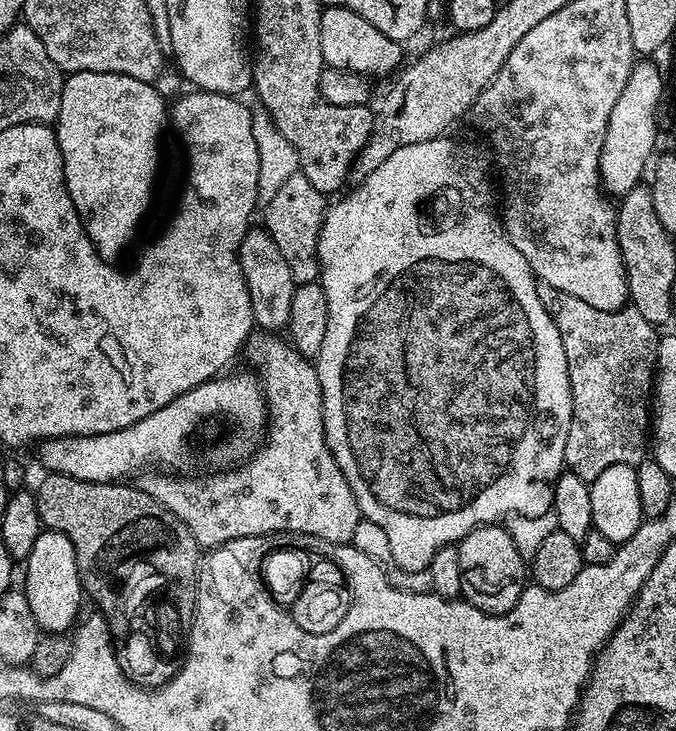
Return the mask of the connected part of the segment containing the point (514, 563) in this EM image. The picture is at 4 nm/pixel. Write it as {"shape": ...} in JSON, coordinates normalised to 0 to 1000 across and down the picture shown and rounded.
{"shape":[[[744,715],[714,717],[685,733],[673,746],[678,774],[683,780],[680,815],[707,834],[743,843],[766,824],[778,803],[778,763],[766,758],[760,736],[754,736]]]}

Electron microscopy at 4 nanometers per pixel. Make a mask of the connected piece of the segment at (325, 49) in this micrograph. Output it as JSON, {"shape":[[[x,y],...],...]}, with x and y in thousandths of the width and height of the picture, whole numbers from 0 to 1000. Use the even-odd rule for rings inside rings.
{"shape":[[[481,10],[475,15],[473,56],[481,89],[487,93],[504,93],[533,104],[555,107],[568,104],[572,98],[584,100],[593,92],[593,56],[571,52],[571,47],[559,41],[559,36],[547,36],[547,30],[536,25],[536,19],[524,19],[524,14],[516,11]]]}

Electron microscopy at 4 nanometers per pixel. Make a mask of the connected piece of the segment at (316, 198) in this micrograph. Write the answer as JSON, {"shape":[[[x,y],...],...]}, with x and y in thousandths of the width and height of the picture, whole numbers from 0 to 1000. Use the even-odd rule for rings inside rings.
{"shape":[[[447,238],[429,242],[419,250],[411,265],[389,286],[389,311],[411,331],[411,342],[417,342],[417,353],[423,353],[423,364],[429,364],[429,375],[439,389],[459,389],[472,379],[473,349],[470,331],[482,289],[481,264],[464,260],[459,249]]]}

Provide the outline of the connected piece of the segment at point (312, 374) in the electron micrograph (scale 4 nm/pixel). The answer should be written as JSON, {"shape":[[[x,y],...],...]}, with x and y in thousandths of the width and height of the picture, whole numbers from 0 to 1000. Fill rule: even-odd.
{"shape":[[[374,457],[364,469],[364,484],[367,482],[367,492],[374,498],[371,502],[385,503],[382,518],[391,534],[391,551],[396,554],[393,595],[365,629],[342,643],[331,643],[337,646],[325,646],[321,651],[296,651],[291,657],[284,651],[213,648],[206,653],[207,672],[222,676],[222,681],[256,700],[284,728],[297,751],[337,747],[349,741],[343,739],[396,733],[401,728],[445,728],[451,736],[519,744],[524,725],[536,710],[530,687],[518,670],[518,659],[512,659],[506,643],[500,643],[500,632],[494,632],[494,621],[488,621],[488,610],[482,610],[476,528],[470,523],[467,499],[433,476],[425,464],[414,462],[408,457]]]}

